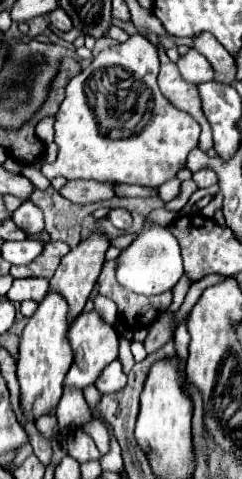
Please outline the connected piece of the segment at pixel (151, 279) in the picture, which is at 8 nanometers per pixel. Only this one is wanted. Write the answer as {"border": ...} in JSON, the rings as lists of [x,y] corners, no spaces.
{"border":[[[143,221],[141,229],[137,231],[137,237],[131,241],[129,247],[121,249],[117,257],[117,269],[115,277],[117,283],[125,289],[139,293],[139,295],[161,295],[177,285],[177,281],[183,275],[183,261],[181,261],[181,247],[175,235],[171,233],[169,225],[161,225],[155,221]]]}

